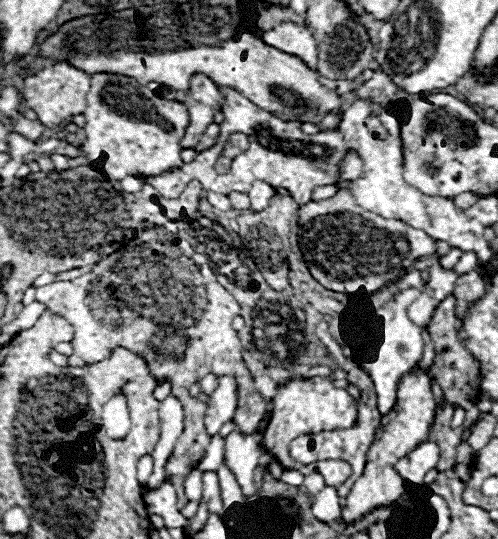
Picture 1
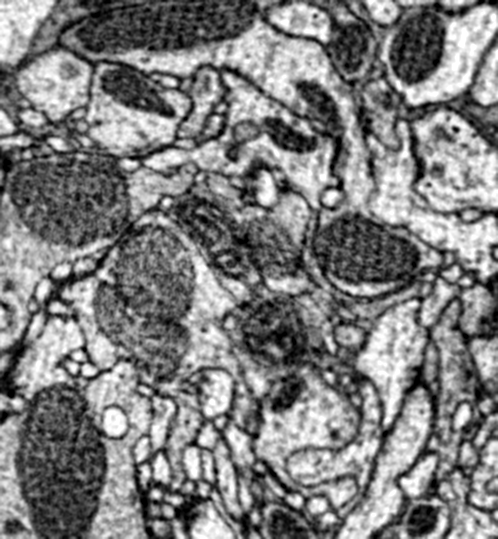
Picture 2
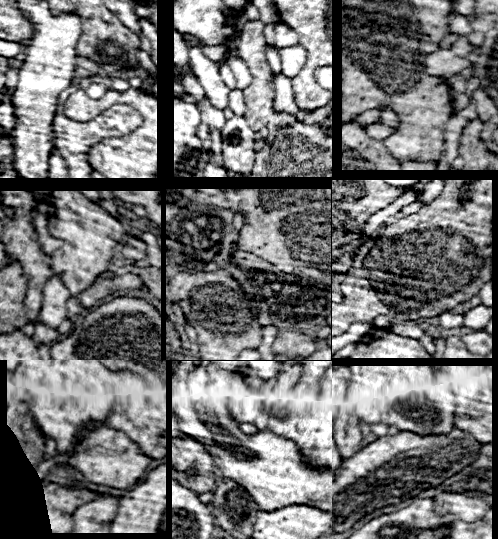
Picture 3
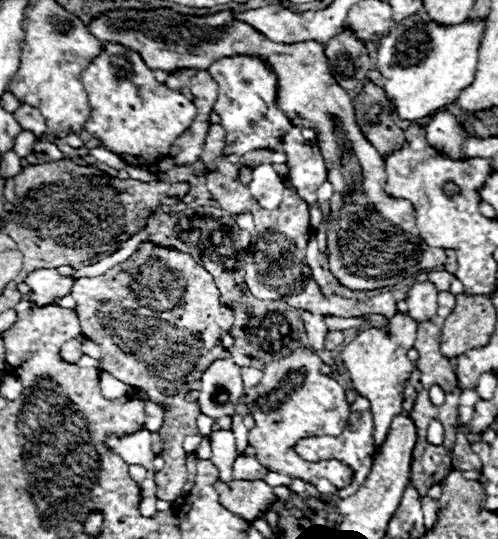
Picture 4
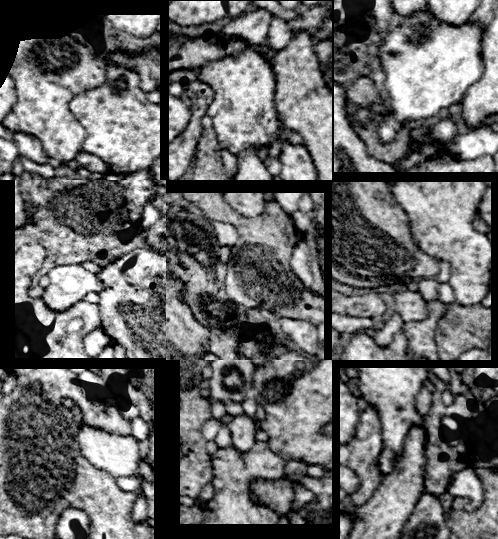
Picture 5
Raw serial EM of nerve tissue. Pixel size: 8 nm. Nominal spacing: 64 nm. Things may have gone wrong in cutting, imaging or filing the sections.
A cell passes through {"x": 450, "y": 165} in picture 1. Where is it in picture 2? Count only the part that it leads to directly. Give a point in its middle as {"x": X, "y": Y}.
{"x": 461, "y": 171}

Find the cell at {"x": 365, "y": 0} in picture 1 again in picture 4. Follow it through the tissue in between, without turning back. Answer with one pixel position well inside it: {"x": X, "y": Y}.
{"x": 369, "y": 21}

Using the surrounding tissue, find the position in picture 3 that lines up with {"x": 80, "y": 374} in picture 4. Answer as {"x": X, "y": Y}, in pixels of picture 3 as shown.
{"x": 370, "y": 101}

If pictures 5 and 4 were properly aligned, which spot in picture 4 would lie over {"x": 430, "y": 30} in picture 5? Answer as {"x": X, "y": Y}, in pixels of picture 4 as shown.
{"x": 420, "y": 43}

